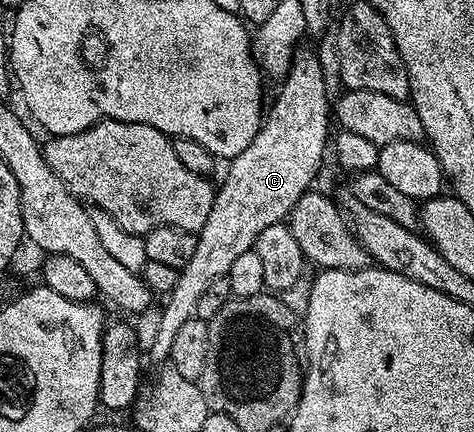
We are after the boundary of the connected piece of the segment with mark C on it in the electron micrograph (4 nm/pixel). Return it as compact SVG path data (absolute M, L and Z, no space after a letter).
M299 51L290 61L290 72L281 81L282 89L274 100L274 105L269 105L265 113L265 123L262 129L252 138L248 150L241 152L239 156L229 161L230 169L222 180L222 185L217 185L212 210L208 210L208 222L196 233L192 258L178 273L176 286L165 297L166 304L161 305L160 330L152 346L148 350L148 356L154 366L169 361L172 341L176 338L176 330L184 326L186 320L195 319L194 311L200 294L216 278L226 276L228 270L232 270L232 262L240 258L240 254L251 251L264 230L273 224L281 224L289 217L290 211L298 205L298 200L305 192L311 191L314 179L322 168L322 159L328 156L328 141L331 139L329 124L332 124L332 96L326 93L326 76L322 73L322 64L310 52Z

